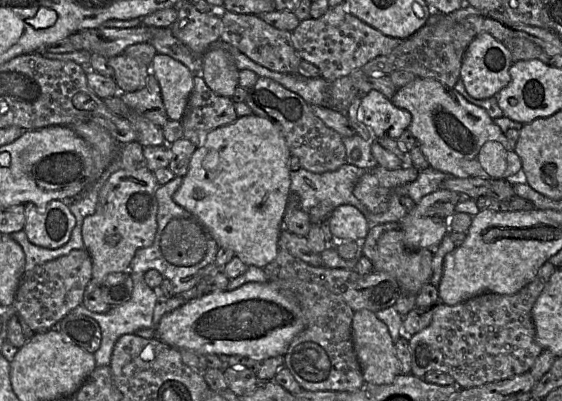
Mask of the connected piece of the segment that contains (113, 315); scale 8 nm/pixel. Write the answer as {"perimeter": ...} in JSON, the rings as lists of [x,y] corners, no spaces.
{"perimeter":[[[134,263],[128,269],[128,273],[133,280],[133,292],[131,298],[126,303],[113,306],[106,313],[97,313],[90,311],[84,306],[78,306],[78,314],[85,315],[94,319],[101,329],[101,344],[99,349],[93,354],[95,357],[96,367],[109,366],[112,352],[117,340],[126,334],[135,334],[139,330],[155,328],[153,323],[154,308],[159,299],[157,290],[150,288],[144,280],[144,277],[137,277],[137,271],[134,269]]]}

